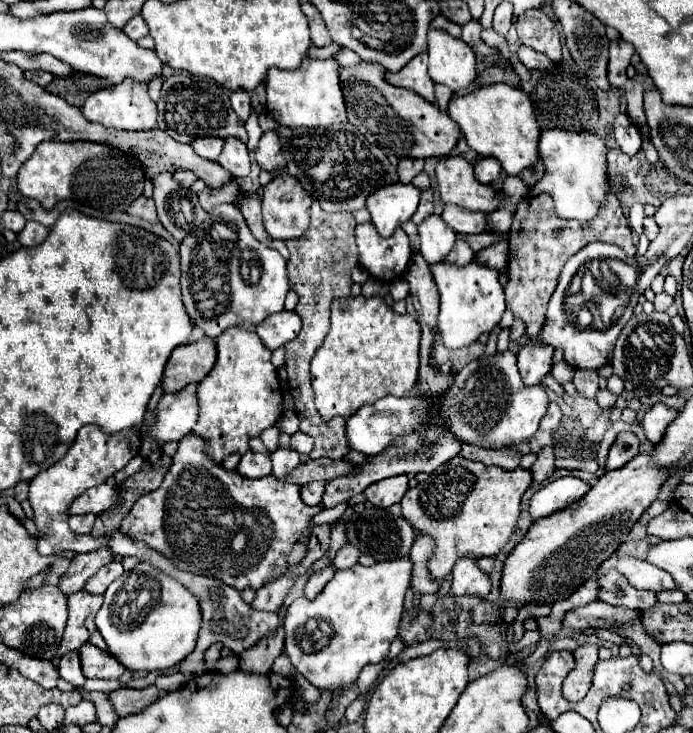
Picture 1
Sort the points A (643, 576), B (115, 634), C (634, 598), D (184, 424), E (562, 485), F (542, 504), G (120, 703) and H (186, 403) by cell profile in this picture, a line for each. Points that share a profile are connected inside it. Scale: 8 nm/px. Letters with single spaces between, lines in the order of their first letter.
A
B
C
D H
E F
G

